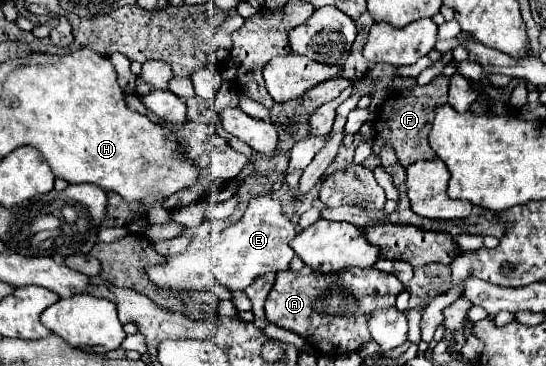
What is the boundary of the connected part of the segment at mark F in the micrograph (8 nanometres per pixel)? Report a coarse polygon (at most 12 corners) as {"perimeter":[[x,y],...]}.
{"perimeter":[[449,79],[399,91],[375,117],[373,153],[391,143],[403,167],[433,159],[427,143]]}

